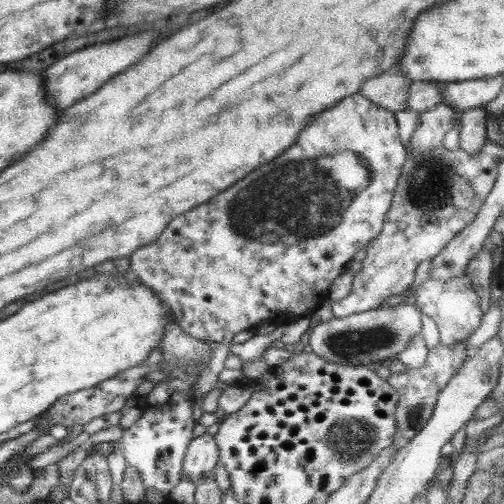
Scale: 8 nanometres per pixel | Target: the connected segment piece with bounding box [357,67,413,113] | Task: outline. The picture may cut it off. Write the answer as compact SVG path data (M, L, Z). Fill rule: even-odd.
M392 67L384 74L366 79L357 93L395 113L406 111L411 82L411 78Z

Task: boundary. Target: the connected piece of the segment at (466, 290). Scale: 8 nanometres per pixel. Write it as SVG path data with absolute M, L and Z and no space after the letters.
M466 274L452 280L428 280L418 288L413 302L422 309L423 314L436 323L440 335L439 342L446 346L468 339L480 326L483 318L479 306L480 298L472 288L470 278Z

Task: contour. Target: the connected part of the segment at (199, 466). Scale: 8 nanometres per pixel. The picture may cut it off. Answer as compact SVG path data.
M203 433L195 436L187 446L183 458L183 474L198 484L204 473L212 472L219 461L219 445L212 435Z

